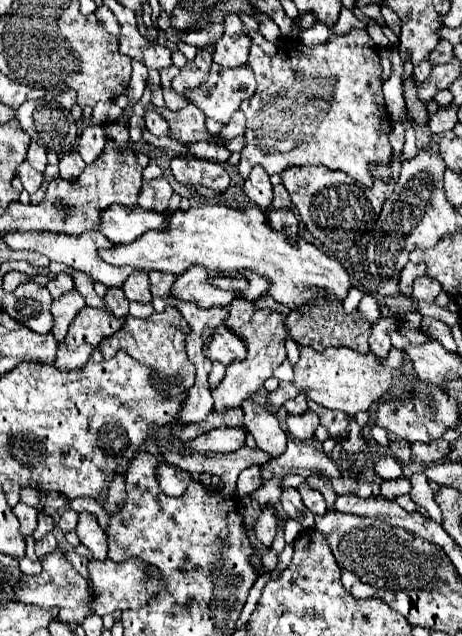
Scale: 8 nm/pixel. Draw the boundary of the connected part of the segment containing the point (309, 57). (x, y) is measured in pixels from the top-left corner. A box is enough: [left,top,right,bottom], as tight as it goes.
[239,28,393,184]

